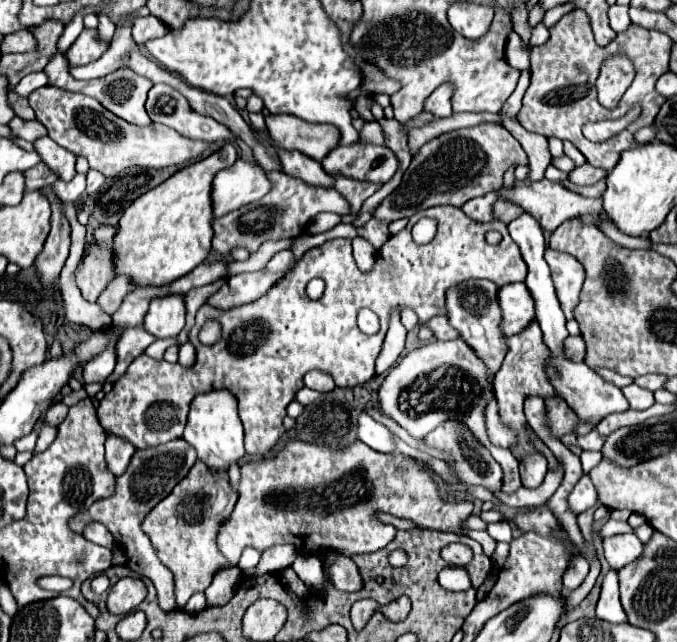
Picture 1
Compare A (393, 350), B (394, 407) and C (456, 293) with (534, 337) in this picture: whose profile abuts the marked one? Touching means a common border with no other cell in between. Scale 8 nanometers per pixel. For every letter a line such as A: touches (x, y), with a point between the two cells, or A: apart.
A: apart
B: touches (513, 455)
C: touches (502, 358)

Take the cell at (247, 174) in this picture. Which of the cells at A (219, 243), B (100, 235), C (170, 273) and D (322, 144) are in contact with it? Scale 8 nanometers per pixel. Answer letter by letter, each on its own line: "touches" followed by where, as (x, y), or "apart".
A: touches (250, 203)
B: apart
C: touches (211, 184)
D: apart

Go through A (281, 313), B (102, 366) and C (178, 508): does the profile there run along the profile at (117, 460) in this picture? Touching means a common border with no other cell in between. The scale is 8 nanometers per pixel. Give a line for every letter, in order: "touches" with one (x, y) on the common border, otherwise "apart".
A: touches (122, 439)
B: apart
C: apart

